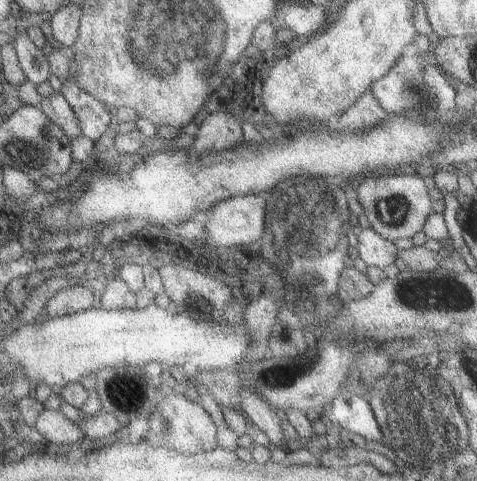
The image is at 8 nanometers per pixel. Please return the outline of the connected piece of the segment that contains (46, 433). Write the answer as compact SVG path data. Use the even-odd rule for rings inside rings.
M43 409L32 426L48 443L68 445L83 436L82 430L65 418L59 409Z

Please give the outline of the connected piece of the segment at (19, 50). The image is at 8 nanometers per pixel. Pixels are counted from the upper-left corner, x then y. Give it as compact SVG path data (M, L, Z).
M25 33L14 38L12 48L23 72L24 79L30 81L33 85L47 80L50 74L46 58L47 50L39 50Z

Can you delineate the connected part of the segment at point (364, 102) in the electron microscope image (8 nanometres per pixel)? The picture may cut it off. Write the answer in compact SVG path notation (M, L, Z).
M368 89L341 114L341 118L337 122L337 130L341 130L341 128L361 130L361 128L377 124L379 120L383 120L383 116L385 116L385 110L377 104L377 100Z

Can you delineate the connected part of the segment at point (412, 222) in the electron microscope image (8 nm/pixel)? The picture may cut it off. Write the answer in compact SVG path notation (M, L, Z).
M409 174L399 176L375 176L363 178L355 184L355 197L363 209L371 229L383 239L391 242L396 239L411 239L422 231L427 240L439 242L449 238L441 214L431 213L428 190L421 177Z

